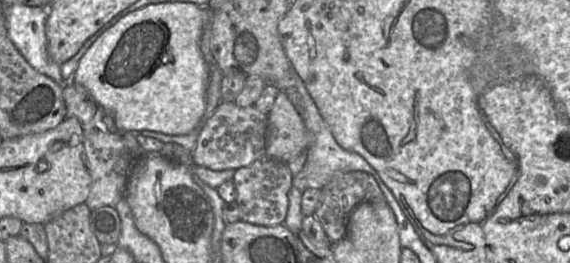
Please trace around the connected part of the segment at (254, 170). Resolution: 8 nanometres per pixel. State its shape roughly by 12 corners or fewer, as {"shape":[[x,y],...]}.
{"shape":[[259,158],[232,179],[240,221],[283,224],[293,175]]}

